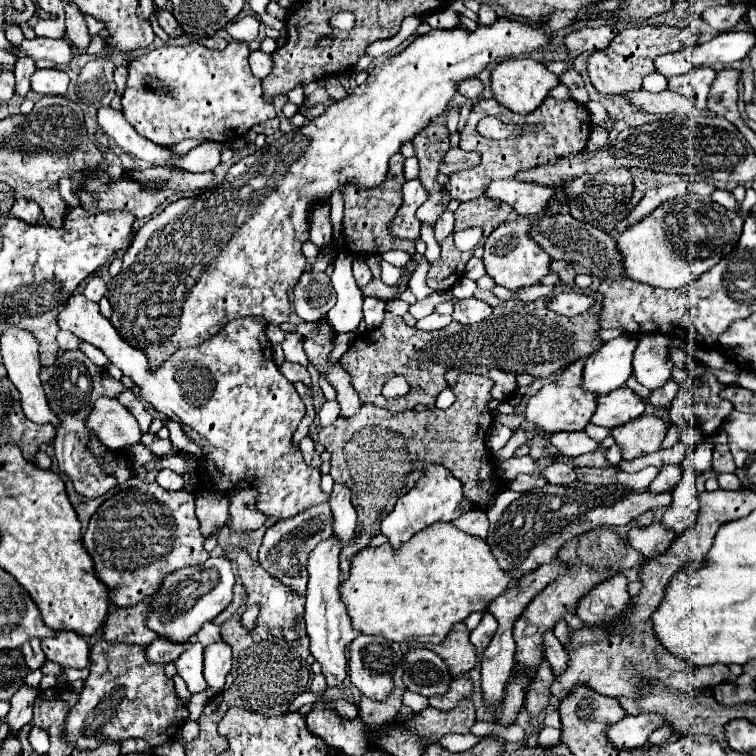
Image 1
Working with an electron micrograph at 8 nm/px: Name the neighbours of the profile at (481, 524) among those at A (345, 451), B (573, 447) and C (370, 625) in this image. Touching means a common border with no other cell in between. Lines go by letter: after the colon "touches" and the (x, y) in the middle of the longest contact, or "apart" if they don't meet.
A: touches (480, 508)
B: apart
C: touches (466, 532)

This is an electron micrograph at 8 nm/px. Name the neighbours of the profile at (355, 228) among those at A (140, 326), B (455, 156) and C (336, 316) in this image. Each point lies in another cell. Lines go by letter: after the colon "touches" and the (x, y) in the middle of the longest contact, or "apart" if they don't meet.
A: touches (376, 186)
B: apart
C: touches (349, 249)

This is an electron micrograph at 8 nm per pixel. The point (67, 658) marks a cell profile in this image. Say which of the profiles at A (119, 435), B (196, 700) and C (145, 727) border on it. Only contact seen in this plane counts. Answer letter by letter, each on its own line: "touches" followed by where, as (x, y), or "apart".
A: apart
B: apart
C: touches (89, 657)

